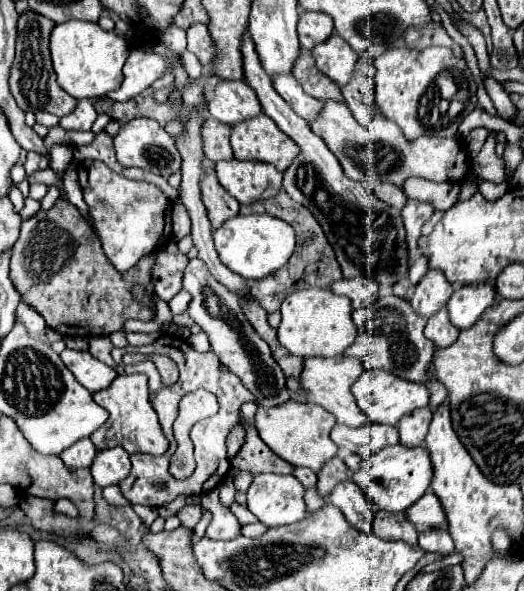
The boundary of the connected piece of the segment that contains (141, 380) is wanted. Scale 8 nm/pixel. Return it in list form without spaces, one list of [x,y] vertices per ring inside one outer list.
[[[145,374],[117,376],[109,388],[95,392],[93,398],[99,406],[103,406],[109,412],[109,420],[91,436],[91,442],[95,444],[97,450],[105,450],[105,448],[111,448],[111,446],[121,446],[129,454],[163,456],[163,452],[167,452],[169,440],[163,438],[163,432],[161,432],[161,426],[157,422],[155,410],[149,404],[147,376]]]

